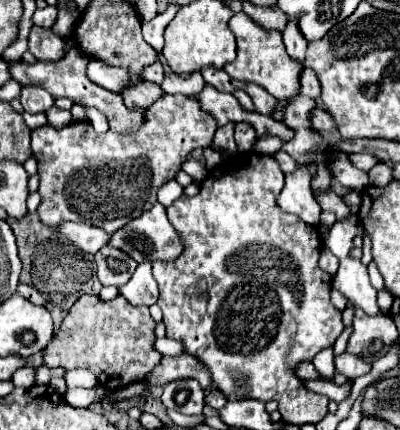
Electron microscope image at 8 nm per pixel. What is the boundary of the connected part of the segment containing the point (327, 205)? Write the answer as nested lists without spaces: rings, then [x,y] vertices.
[[[329,190],[329,192],[321,192],[319,198],[315,198],[315,200],[317,200],[317,204],[321,206],[321,210],[335,212],[338,220],[344,219],[350,215],[349,208],[344,204],[343,200],[333,192],[333,190]]]

